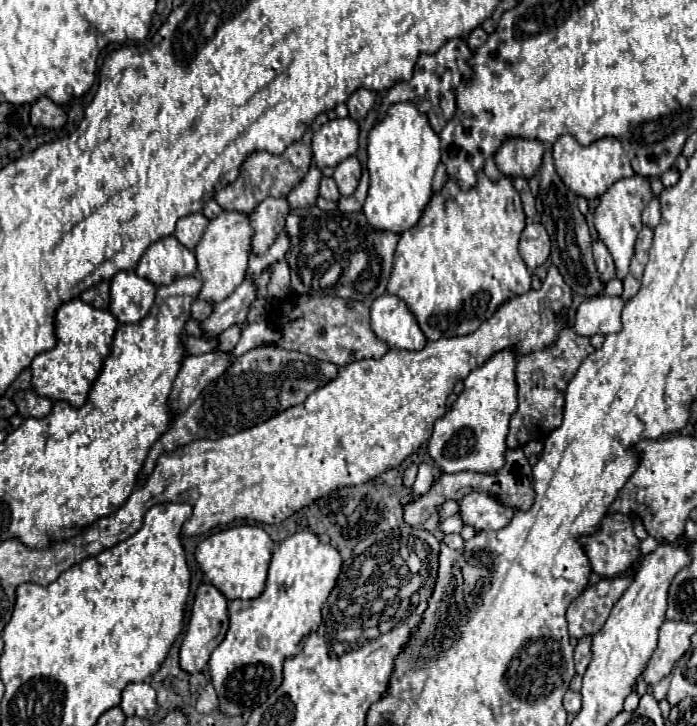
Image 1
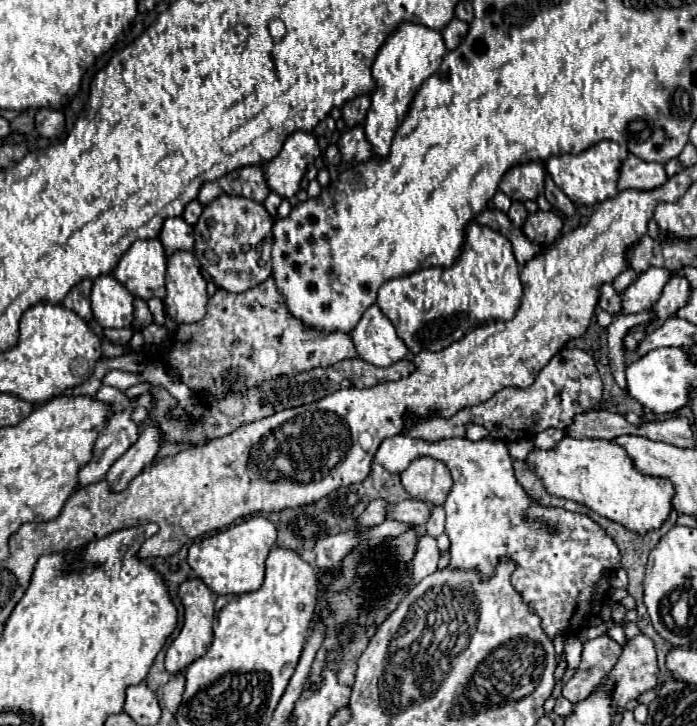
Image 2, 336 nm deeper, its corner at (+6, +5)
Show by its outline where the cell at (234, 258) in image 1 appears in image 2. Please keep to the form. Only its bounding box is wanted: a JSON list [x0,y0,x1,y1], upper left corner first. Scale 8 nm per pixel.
[165,250,209,324]

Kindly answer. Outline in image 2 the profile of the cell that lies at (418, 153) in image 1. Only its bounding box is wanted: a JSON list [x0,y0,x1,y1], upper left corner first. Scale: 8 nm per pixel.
[365,22,445,160]

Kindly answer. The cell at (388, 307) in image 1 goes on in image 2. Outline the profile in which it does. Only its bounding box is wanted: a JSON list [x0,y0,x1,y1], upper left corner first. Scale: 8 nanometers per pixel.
[351,306,407,366]

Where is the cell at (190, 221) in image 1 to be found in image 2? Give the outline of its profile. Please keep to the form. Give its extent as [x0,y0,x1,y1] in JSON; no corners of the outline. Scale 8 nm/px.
[159,218,193,256]

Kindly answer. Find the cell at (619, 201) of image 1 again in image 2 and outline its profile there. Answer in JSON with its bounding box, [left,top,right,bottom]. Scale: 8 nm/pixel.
[619,154,665,190]

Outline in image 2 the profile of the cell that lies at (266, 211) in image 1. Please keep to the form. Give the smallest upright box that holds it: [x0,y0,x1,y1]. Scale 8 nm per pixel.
[195,194,275,292]

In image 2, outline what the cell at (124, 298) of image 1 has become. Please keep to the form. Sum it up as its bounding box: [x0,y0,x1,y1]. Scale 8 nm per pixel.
[91,276,135,328]

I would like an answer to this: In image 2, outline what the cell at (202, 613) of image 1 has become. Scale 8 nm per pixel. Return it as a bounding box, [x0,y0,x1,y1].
[165,578,215,674]

